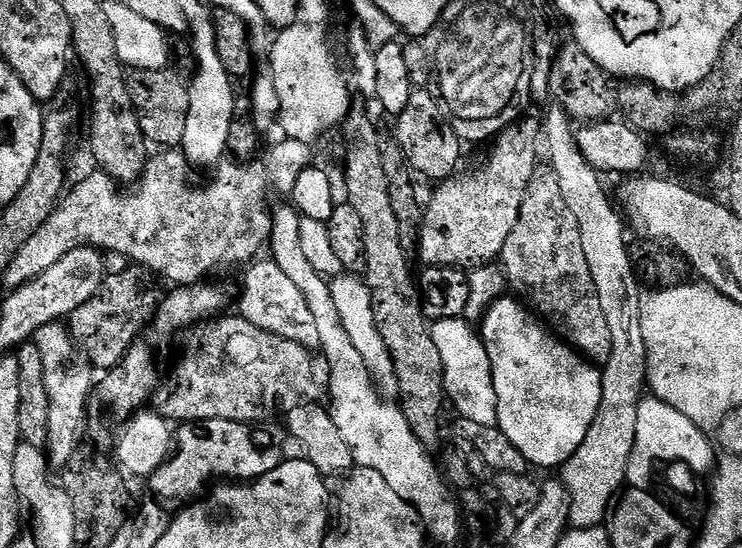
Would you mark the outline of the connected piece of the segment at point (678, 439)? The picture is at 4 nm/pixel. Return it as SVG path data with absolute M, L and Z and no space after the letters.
M651 394L645 395L638 406L638 431L634 434L634 450L630 454L630 462L626 466L626 484L628 488L651 489L652 484L652 463L655 460L664 460L665 465L673 464L675 460L678 462L686 462L686 466L690 466L690 470L694 470L697 474L711 473L718 463L718 448L715 443L710 441L709 433L703 432L698 426L694 426L694 422L690 422L690 418L686 418L686 414L682 414L674 406L670 406L665 400L659 400L657 396Z

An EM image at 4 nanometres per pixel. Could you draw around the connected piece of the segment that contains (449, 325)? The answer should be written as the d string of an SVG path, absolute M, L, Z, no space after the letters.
M467 319L437 320L430 331L434 338L434 346L438 346L438 354L442 354L444 367L444 390L447 399L461 413L463 419L478 422L478 426L496 424L498 418L498 394L494 394L494 378L488 352L484 341L472 328Z

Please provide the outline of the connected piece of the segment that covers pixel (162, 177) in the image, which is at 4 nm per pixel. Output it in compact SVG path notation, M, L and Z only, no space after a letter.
M287 138L281 141L281 144L273 146L265 164L260 158L251 162L221 163L215 169L216 180L201 188L192 181L193 165L180 150L164 150L159 153L161 156L153 155L143 176L127 190L107 172L96 170L93 176L86 177L81 184L76 184L73 188L71 185L70 191L57 204L54 214L50 214L50 218L42 222L38 234L34 234L26 242L26 246L18 250L14 262L10 262L2 278L2 284L8 290L26 286L26 282L38 278L38 274L46 274L50 266L56 265L61 258L66 258L70 250L89 246L105 253L117 252L133 265L147 268L157 277L165 276L172 286L198 284L212 278L215 272L220 272L223 268L236 268L239 264L247 265L255 261L261 255L259 252L263 248L265 251L272 239L272 208L268 204L268 187L273 184L278 191L287 193L296 179L314 164L312 144Z

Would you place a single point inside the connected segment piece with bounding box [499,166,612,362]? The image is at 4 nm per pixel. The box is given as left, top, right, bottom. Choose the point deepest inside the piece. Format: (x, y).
(543, 261)

